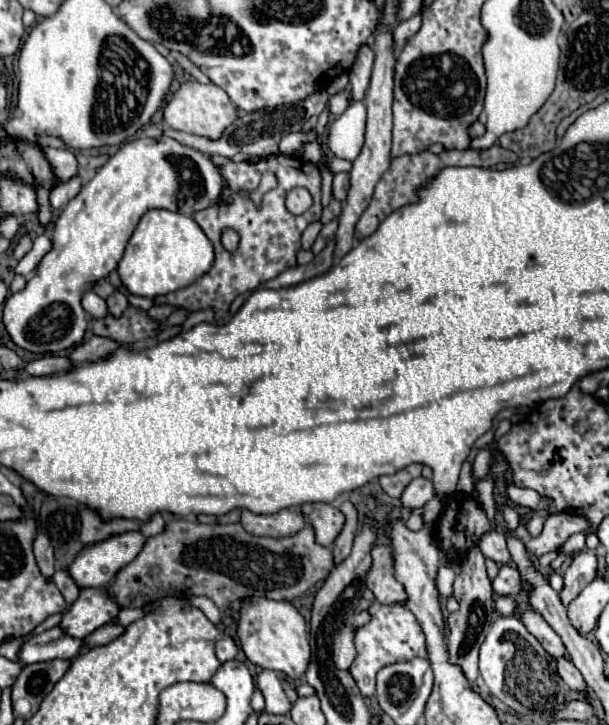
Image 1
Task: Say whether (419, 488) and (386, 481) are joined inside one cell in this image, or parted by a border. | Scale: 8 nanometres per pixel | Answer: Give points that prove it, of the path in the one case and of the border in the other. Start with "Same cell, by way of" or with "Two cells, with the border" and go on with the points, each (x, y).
Two cells, with the border (398, 502), (405, 487), (413, 479), (421, 476)

